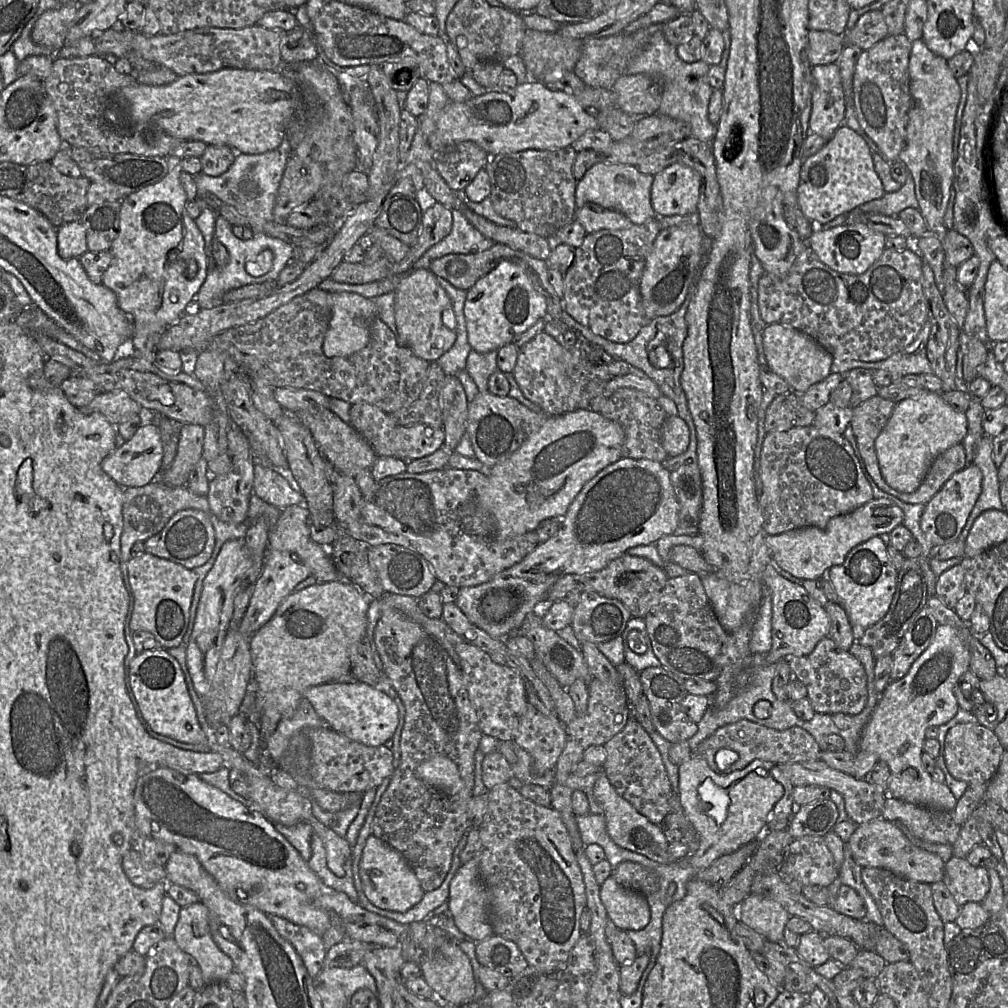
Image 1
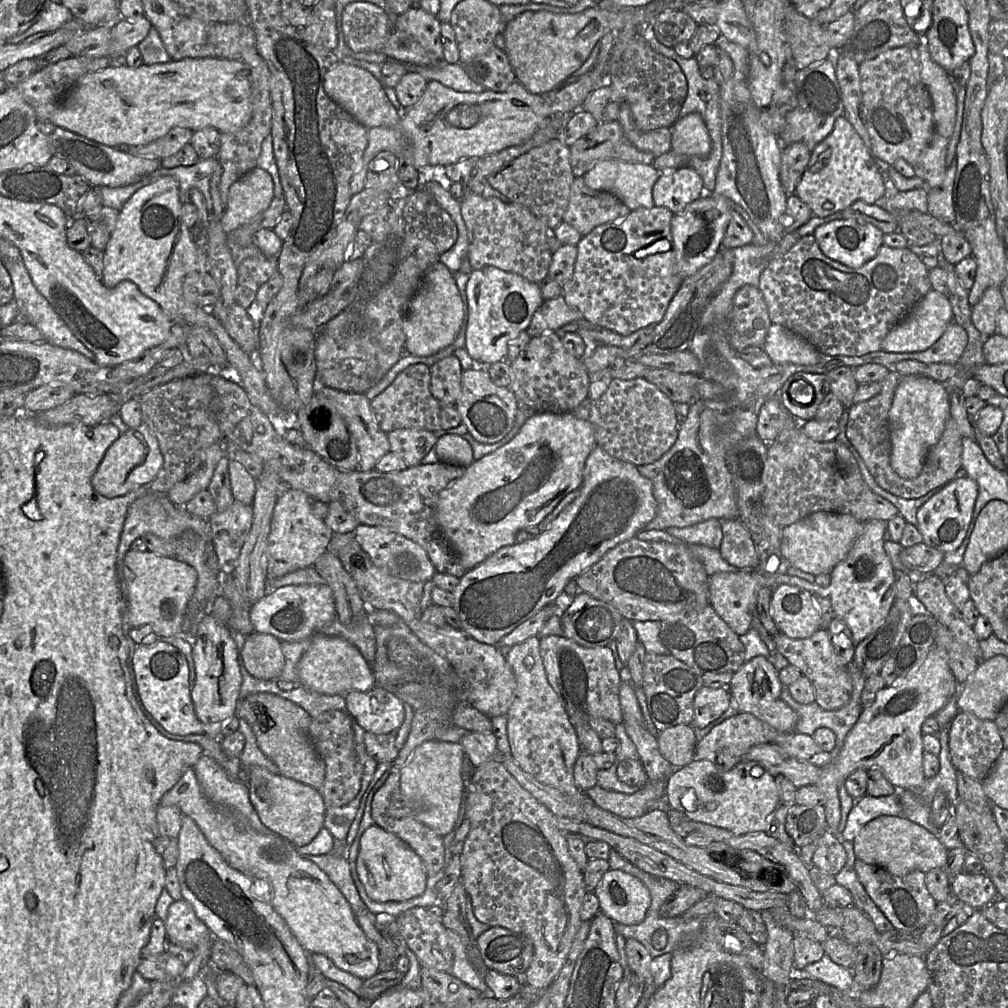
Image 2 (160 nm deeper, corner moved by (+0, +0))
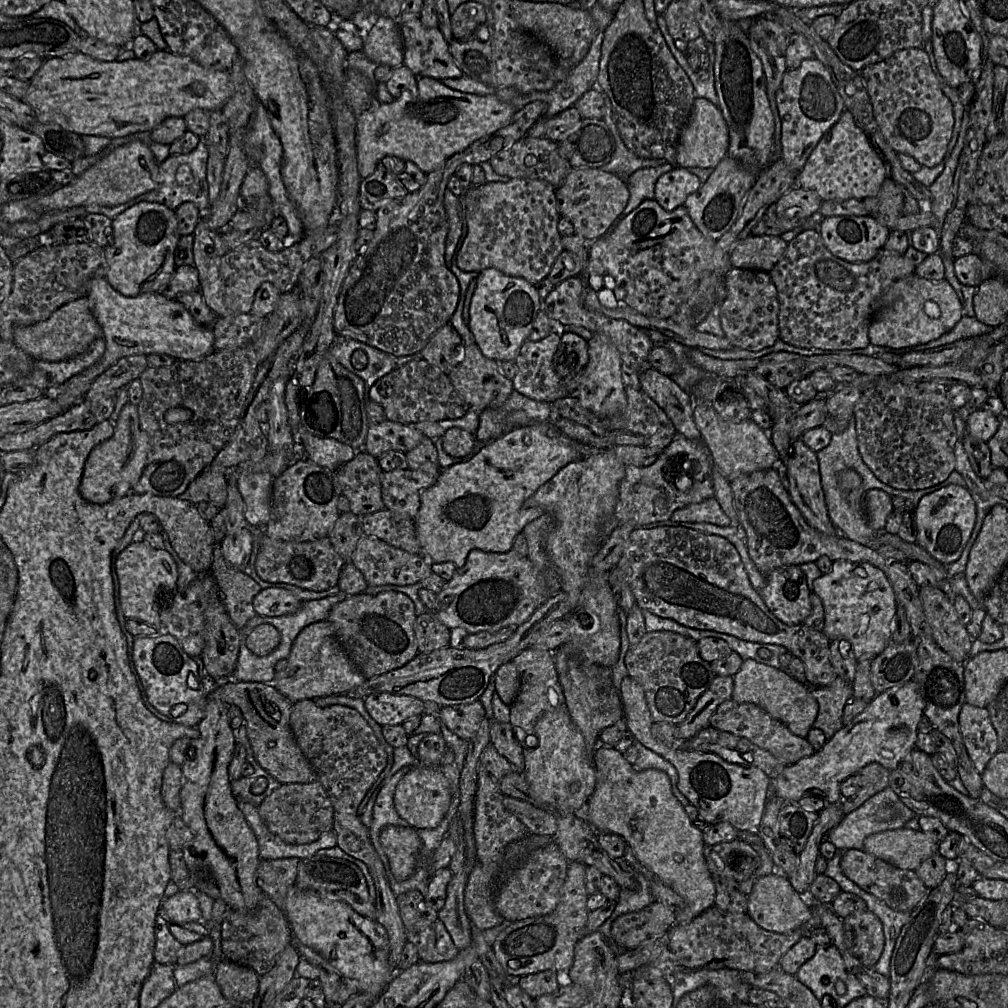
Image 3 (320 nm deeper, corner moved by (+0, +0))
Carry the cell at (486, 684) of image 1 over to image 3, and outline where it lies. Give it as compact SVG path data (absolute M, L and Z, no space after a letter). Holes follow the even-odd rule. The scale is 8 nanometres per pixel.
M364 534L357 543L351 561L364 575L368 586L412 585L428 577L431 573L430 565L432 565L424 555L411 554L378 538Z

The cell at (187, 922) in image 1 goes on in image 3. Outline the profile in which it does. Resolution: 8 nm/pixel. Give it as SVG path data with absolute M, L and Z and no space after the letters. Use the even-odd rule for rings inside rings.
M194 890L178 891L164 899L161 905L163 914L169 923L186 924L202 921L202 914Z

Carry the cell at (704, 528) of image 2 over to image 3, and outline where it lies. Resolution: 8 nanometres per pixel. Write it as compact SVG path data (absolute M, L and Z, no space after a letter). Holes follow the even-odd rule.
M715 497L677 509L671 519L677 523L706 522L721 527L730 525L730 519L723 512Z

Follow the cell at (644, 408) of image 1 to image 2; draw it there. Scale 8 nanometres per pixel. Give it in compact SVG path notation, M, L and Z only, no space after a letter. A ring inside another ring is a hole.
M644 377L613 379L599 399L588 397L571 413L593 425L596 443L606 453L635 466L657 461L677 439L679 422L674 403Z

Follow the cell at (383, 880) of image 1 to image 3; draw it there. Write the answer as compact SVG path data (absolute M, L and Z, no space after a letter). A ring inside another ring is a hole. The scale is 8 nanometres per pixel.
M389 825L382 829L379 840L388 858L392 876L397 881L404 881L412 876L421 851L421 840L416 829Z

